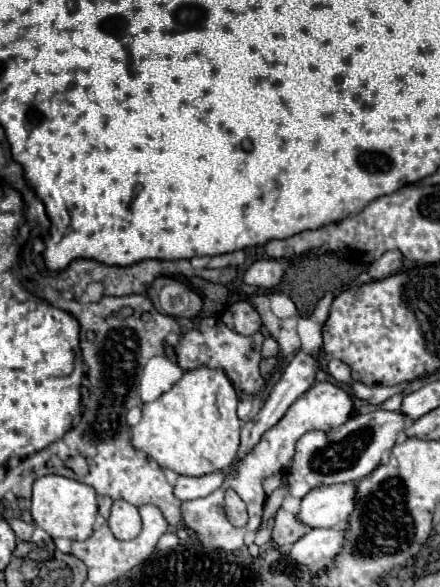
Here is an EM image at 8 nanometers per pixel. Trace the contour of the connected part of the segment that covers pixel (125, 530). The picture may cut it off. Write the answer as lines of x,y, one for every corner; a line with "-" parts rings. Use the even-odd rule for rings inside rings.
116,500
112,504
108,526
110,526
112,534
118,540
132,540
132,538
136,538
140,534
140,528
142,528
138,508
128,504
126,500

